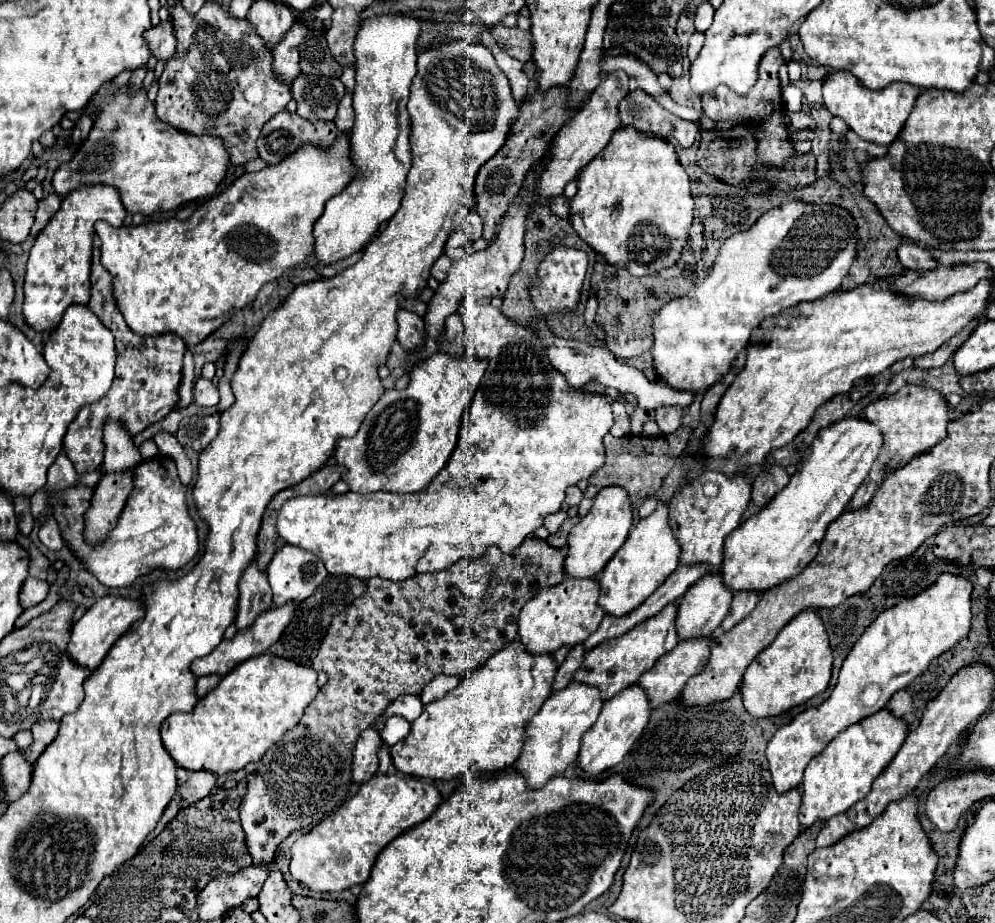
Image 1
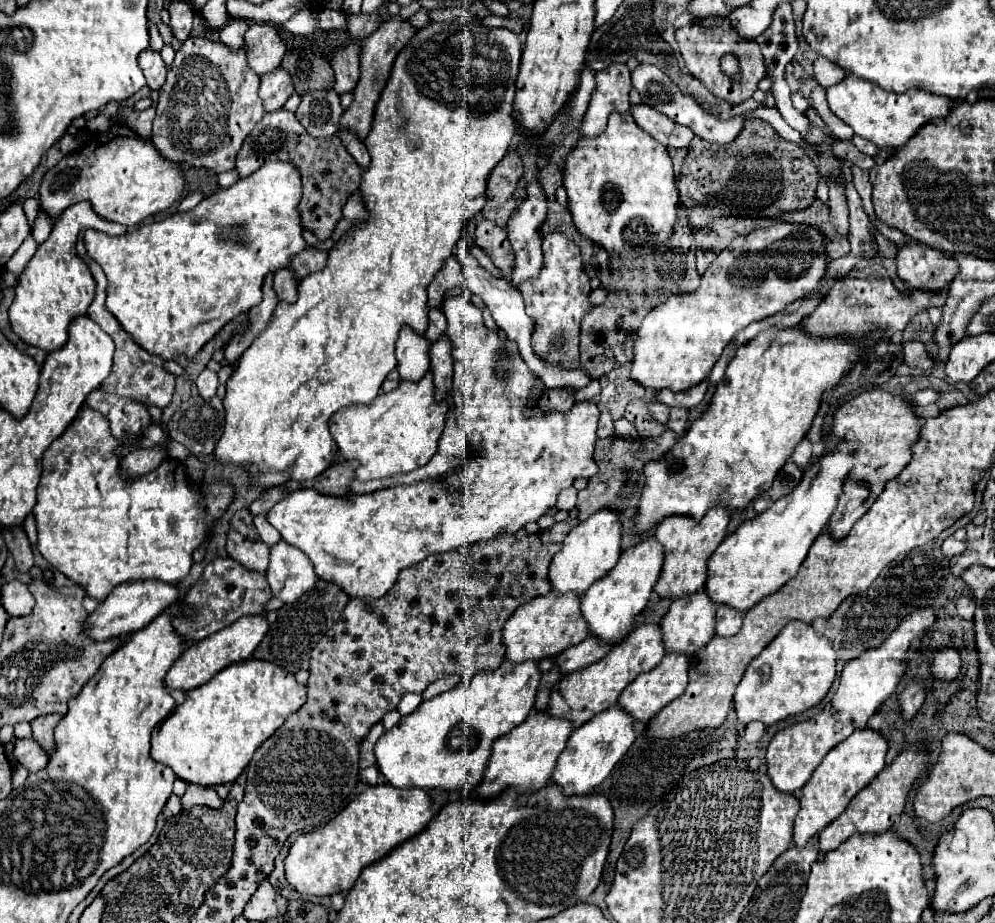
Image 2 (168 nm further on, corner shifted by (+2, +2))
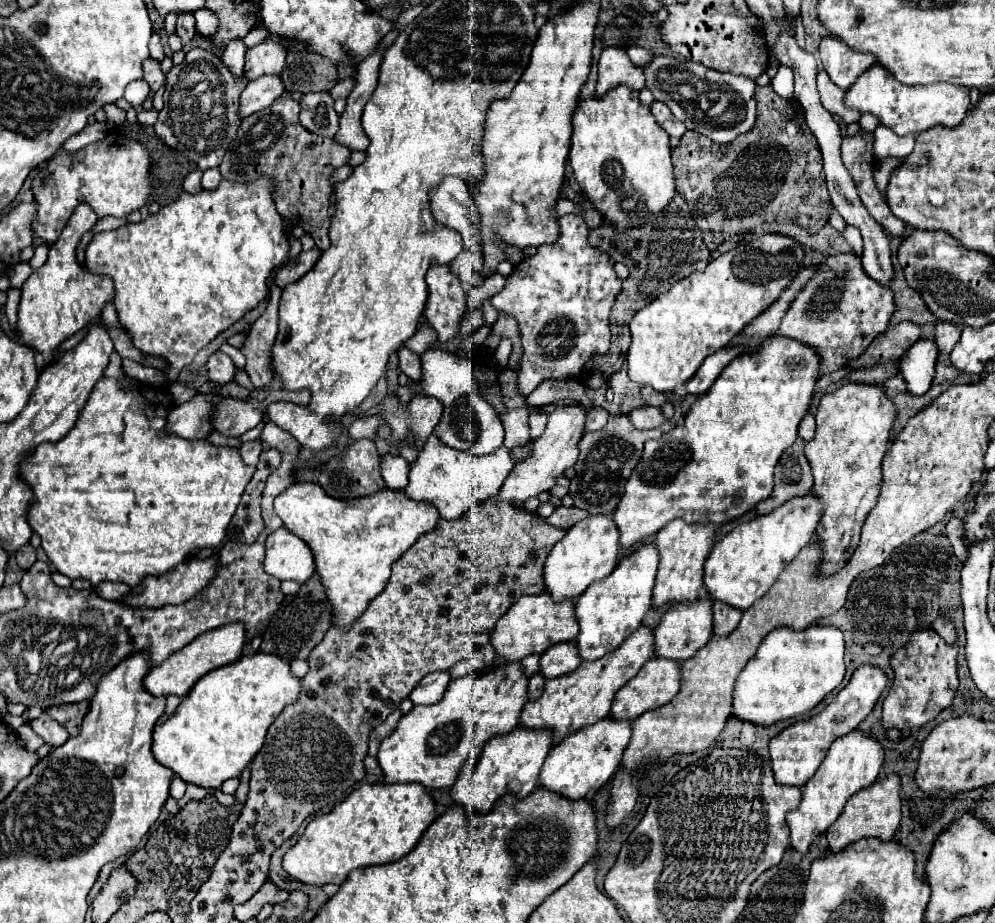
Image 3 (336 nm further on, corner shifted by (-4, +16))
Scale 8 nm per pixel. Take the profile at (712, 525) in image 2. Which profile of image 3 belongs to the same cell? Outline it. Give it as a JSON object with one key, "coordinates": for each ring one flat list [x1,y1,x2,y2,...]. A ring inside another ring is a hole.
{"coordinates":[[672,520,668,526,664,526,656,538,654,546,660,554,658,562,658,574,656,574,656,586,652,594,652,606,660,608,664,604,674,606,682,602,696,600,698,588,704,584,704,562,710,554,714,542,714,526,698,526,698,524,686,524,684,520]]}

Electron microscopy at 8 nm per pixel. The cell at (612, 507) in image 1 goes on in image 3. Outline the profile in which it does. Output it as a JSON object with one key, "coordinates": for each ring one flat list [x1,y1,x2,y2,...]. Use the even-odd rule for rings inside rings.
{"coordinates":[[588,516,574,524,552,548,544,564,544,584,552,600,574,600,592,584,612,574,618,564,618,528,610,516]]}

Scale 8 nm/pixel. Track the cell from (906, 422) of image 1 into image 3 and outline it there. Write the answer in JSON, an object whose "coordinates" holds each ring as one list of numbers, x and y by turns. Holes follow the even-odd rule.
{"coordinates":[[844,384,824,394,816,412,816,434,806,442,806,458,812,468,816,494,822,502,822,518,816,528,816,542,822,548,820,576,832,576,850,560,860,540,860,528,876,504,882,482,882,458,892,444,896,408,878,384]]}

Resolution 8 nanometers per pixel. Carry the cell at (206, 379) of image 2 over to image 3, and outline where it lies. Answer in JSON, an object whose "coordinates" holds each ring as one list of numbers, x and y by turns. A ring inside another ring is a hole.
{"coordinates":[[216,352,210,356,208,364,206,364,206,370,208,370,208,378,216,384,226,384,226,382,232,382,234,380,234,374,236,374,236,366,234,362,230,360,230,356,226,356,224,352]]}

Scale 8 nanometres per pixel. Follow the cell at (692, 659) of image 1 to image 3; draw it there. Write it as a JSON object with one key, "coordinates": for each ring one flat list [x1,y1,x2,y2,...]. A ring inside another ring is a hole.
{"coordinates":[[654,656,640,668,640,672,628,684,624,684,618,690,610,708,610,716,616,720,636,720,640,714,668,704,678,694,678,688,680,688,680,664,676,662,672,664,672,660]]}

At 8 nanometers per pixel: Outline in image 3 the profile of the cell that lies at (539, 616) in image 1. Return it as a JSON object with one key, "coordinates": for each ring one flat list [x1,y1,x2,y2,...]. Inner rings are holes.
{"coordinates":[[544,592,538,596,522,596,512,608,496,622,492,630,492,648,506,662,518,662,530,654,542,654,546,648,558,642,572,642,578,636,578,624,574,618,574,604,570,600,552,602]]}

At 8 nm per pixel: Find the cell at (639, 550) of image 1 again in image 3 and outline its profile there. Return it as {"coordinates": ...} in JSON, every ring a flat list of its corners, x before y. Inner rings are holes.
{"coordinates":[[644,544,630,556,622,558,612,576,592,584,580,600,576,600,576,620,580,632,576,636,578,656,582,660,596,660,604,654,616,650,636,628,640,626,644,614,650,610,650,598,654,588,654,578,658,570,658,550,654,544]]}

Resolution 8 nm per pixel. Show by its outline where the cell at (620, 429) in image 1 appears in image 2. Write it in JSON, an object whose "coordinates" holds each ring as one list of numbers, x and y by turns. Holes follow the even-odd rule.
{"coordinates":[[608,410,600,414,600,424,598,424,598,438,612,438,614,436,614,418]]}

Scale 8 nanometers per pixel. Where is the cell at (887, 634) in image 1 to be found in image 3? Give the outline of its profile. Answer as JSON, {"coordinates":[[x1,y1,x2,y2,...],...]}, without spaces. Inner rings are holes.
{"coordinates":[[860,666,852,674,848,686,842,688,838,692,838,696,834,698,834,702,830,702,820,714,816,714,810,720,796,722,796,724,788,726,786,730,782,730,778,736,774,736,770,740,770,760,772,760,772,772,776,778,776,784,802,788,814,776,818,766,822,764,830,744,836,738,842,738,844,734,856,730,858,724,872,712,872,708,876,706,886,684,888,684,888,676,884,672,880,672,880,668]]}

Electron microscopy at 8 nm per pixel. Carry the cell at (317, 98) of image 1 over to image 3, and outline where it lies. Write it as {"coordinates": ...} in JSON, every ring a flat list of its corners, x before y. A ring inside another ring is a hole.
{"coordinates":[[328,92,304,94,300,100,300,124,312,134,332,138,338,130,338,114,334,112,334,100]]}

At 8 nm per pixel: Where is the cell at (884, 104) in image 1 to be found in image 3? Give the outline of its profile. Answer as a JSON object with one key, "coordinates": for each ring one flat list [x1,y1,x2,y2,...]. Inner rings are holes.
{"coordinates":[[882,64,870,66,850,90,846,90,846,104,858,112,870,112,880,118,884,126,896,134,918,134,932,126,958,126,970,108,970,88,954,84,926,84,926,86,906,86,900,84]]}

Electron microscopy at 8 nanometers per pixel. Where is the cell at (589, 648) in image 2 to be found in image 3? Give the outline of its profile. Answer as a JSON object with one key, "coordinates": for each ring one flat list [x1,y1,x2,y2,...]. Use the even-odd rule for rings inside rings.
{"coordinates":[[564,642,564,644,556,644,552,648,548,648,542,656,540,656,540,674,550,680,550,678,558,678,564,676,566,672,572,672,580,666,580,656,576,656,578,648,574,642]]}

